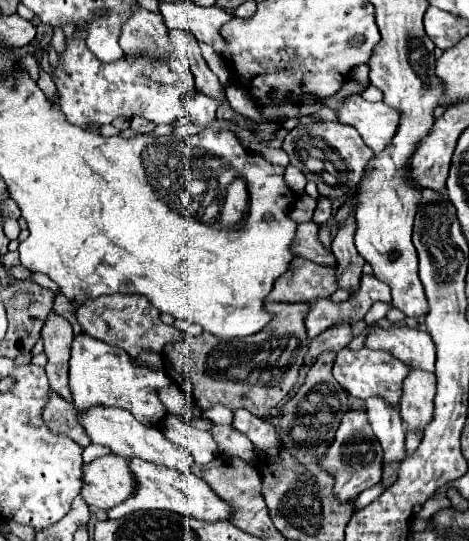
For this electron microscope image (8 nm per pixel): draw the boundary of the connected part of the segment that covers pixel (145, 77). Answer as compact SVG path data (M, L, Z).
M76 30L72 40L66 40L66 52L60 56L62 66L56 68L56 86L60 92L60 108L64 116L68 118L70 124L76 124L80 128L90 128L90 126L102 126L110 124L114 118L134 118L142 116L154 124L170 124L186 115L184 102L188 102L196 94L196 84L194 84L194 74L184 62L170 60L170 62L156 62L148 58L122 58L120 62L114 64L104 64L100 62L84 44L84 32Z

